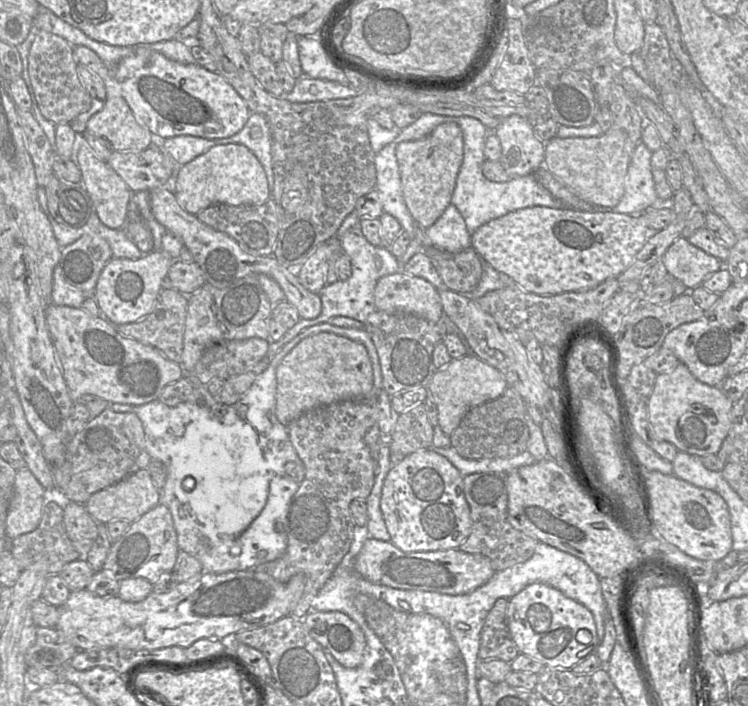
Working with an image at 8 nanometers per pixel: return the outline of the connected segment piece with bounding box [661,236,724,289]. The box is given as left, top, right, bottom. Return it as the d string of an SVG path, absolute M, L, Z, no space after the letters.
M682 236L677 238L661 258L668 274L694 289L724 267L716 257L692 245Z

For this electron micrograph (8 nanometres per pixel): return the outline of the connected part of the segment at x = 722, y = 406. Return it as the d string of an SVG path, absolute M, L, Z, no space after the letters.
M680 363L673 371L656 377L648 402L649 434L673 444L680 452L698 457L717 454L730 429L732 406L719 387L700 382Z

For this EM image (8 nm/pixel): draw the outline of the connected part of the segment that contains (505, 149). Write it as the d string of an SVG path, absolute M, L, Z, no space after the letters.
M518 115L501 119L494 134L502 147L499 161L511 177L533 174L543 166L545 142L536 136L528 120Z

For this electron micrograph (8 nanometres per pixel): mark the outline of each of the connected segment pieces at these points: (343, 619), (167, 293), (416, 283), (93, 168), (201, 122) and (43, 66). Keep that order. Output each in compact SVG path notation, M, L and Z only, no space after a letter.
M310 611L304 618L308 634L345 668L357 668L363 661L366 639L359 625L339 611Z
M163 287L148 315L139 321L114 325L114 327L120 334L154 347L167 359L181 364L187 305L188 297L186 295L173 288Z
M400 272L378 280L374 304L388 314L412 314L432 323L444 315L439 292L431 283Z
M76 133L71 159L74 160L80 169L81 182L101 222L111 229L123 228L128 218L128 204L134 192L132 192L125 181L106 161L96 156L87 141L82 137L81 133Z
M136 47L135 51L132 55L124 58L119 63L114 66L110 66L112 70L112 76L117 80L119 83L122 94L127 101L128 105L130 106L136 120L141 125L145 125L151 133L155 137L161 138L169 138L179 135L191 135L197 136L207 139L218 139L218 138L226 138L232 136L239 132L244 125L246 124L251 111L249 110L248 106L246 105L243 98L238 94L238 92L233 88L231 84L217 71L212 72L208 71L207 69L203 68L202 66L198 65L197 63L193 64L183 64L174 60L171 60L159 52L153 51L146 47Z
M39 30L28 54L28 73L41 114L54 124L70 123L90 109L92 98L80 82L73 45L53 33Z

